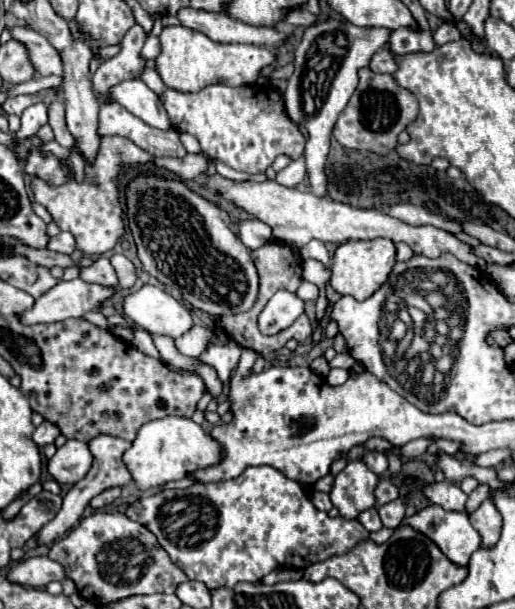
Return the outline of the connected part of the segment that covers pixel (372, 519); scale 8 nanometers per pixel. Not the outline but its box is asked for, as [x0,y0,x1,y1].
[357,507,383,531]

